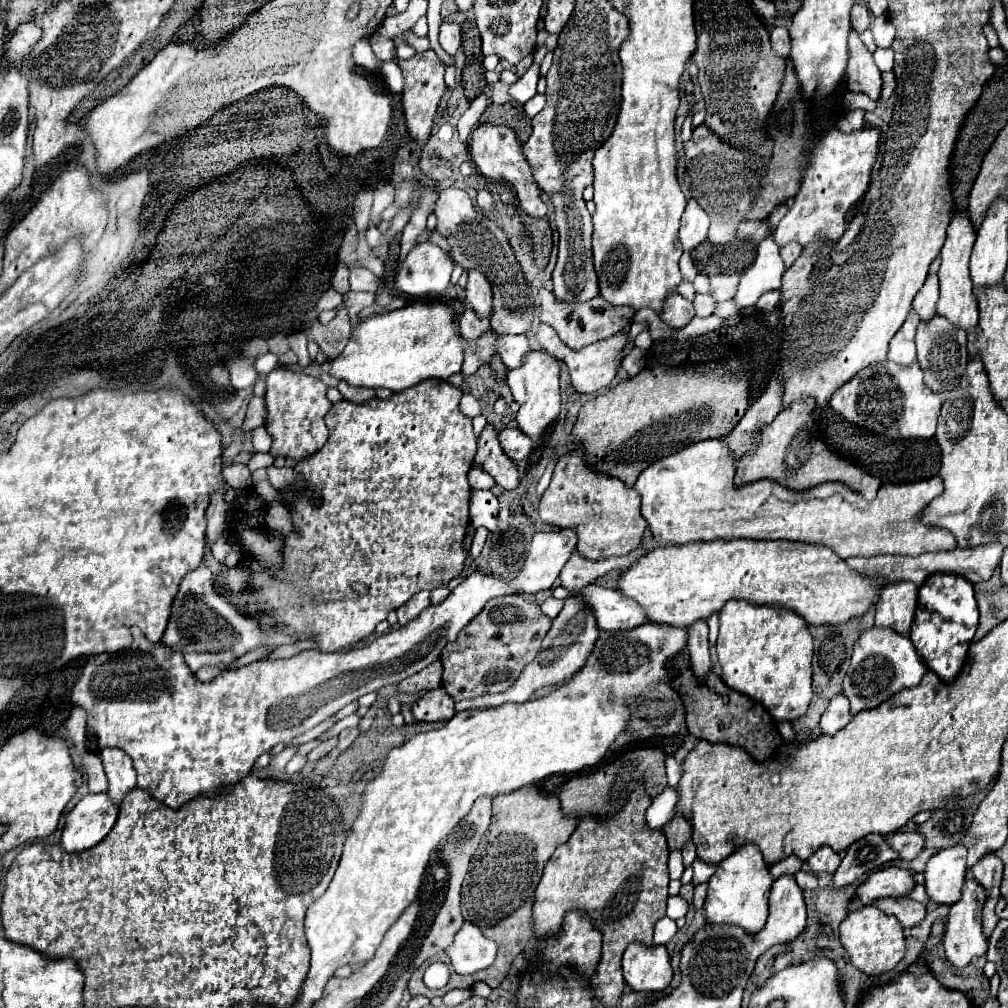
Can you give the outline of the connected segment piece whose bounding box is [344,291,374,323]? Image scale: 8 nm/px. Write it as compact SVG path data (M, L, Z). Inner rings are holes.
M348 291L348 293L344 293L344 303L346 303L346 309L348 309L348 315L350 315L352 323L356 323L358 321L358 313L364 307L370 307L374 303L374 293Z

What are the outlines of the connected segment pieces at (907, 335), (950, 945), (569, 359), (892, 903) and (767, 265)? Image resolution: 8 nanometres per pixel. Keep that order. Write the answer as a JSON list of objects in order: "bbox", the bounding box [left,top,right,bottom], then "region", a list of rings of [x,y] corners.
[{"bbox":[888,311,920,365],"region":[[[912,311],[908,315],[908,319],[904,321],[904,325],[898,329],[898,333],[892,337],[890,341],[890,349],[888,349],[888,361],[894,361],[896,365],[912,365],[916,359],[916,345],[914,345],[914,337],[916,337],[916,327],[918,327],[920,319],[916,317],[916,313]]]},{"bbox":[944,877,988,967],"region":[[[974,877],[966,879],[966,885],[962,887],[962,899],[950,907],[948,921],[946,921],[946,933],[944,933],[944,949],[946,957],[956,967],[966,967],[972,959],[986,957],[988,951],[988,937],[982,929],[982,909],[986,905],[986,889],[982,889]]]},{"bbox":[536,323,626,393],"region":[[[540,323],[540,325],[536,325],[536,341],[544,349],[554,349],[554,355],[566,363],[568,373],[570,373],[570,379],[572,379],[572,387],[574,387],[576,393],[596,393],[596,391],[604,389],[614,379],[614,375],[616,375],[616,369],[618,369],[618,353],[620,353],[620,349],[626,343],[626,333],[616,333],[612,337],[608,337],[604,341],[596,341],[596,343],[592,343],[592,345],[580,349],[580,351],[572,351],[572,349],[568,349],[560,341],[558,333],[550,325]]]},{"bbox":[872,897,926,927],"region":[[[890,897],[890,899],[876,899],[872,903],[886,915],[894,915],[902,927],[918,925],[926,915],[926,905],[912,901],[910,897]]]},{"bbox":[732,205,786,309],"region":[[[778,205],[778,207],[774,207],[774,211],[768,217],[770,235],[758,243],[756,259],[742,273],[736,295],[732,297],[732,301],[736,303],[738,309],[752,307],[762,293],[780,289],[780,279],[782,279],[782,273],[786,271],[786,267],[784,267],[784,261],[780,259],[778,245],[774,241],[774,231],[784,215],[786,215],[786,205]]]}]

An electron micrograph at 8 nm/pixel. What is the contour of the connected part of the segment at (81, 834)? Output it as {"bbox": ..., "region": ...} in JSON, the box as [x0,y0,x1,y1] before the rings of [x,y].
{"bbox":[60,793,118,853],"region":[[[88,793],[66,815],[60,845],[66,853],[86,851],[98,845],[114,827],[118,809],[110,805],[106,793]]]}

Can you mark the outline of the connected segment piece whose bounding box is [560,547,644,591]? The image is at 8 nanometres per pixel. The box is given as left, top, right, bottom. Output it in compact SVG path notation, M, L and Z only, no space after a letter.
M640 547L640 549L632 551L626 557L610 557L606 561L588 561L588 559L580 557L578 553L574 553L570 557L570 561L560 571L560 585L564 589L568 589L568 591L586 587L596 577L606 575L612 569L626 569L626 567L630 567L638 557L642 557L642 553L644 553L644 549Z

